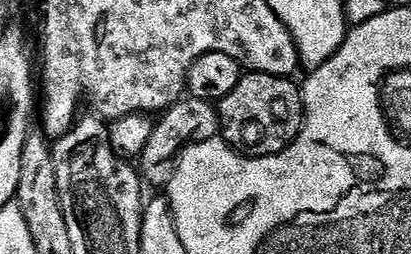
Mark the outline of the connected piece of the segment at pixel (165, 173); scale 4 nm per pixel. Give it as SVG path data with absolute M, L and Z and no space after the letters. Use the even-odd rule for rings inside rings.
M183 97L161 112L152 129L148 145L140 157L140 175L147 184L154 187L169 188L172 177L178 168L178 156L194 143L203 143L219 134L217 106L208 101ZM150 182L150 183L149 183Z

